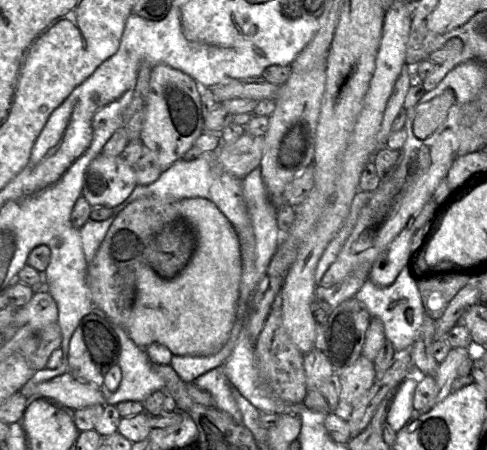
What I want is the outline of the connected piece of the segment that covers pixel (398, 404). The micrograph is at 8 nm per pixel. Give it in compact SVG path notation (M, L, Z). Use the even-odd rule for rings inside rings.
M415 370L396 390L387 415L387 422L396 432L401 430L414 415L414 393L424 376L426 375L421 371Z

